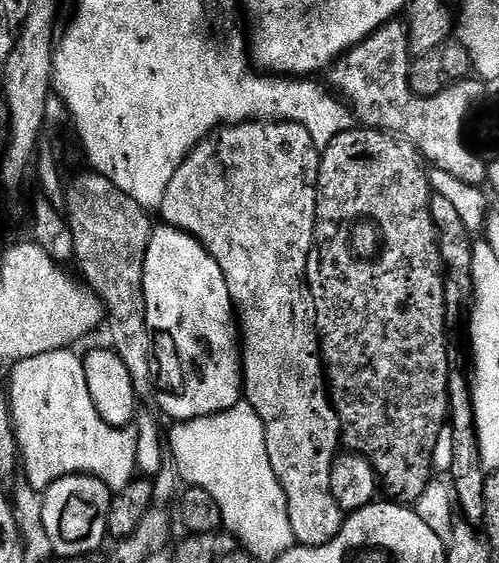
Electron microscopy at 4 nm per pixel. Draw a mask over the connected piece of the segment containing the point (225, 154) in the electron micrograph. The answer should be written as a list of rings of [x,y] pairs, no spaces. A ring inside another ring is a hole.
[[[238,122],[235,124],[225,124],[215,132],[208,135],[195,148],[184,157],[184,162],[178,168],[178,172],[174,172],[174,180],[170,180],[170,184],[166,188],[166,196],[162,196],[162,204],[158,211],[159,217],[164,217],[163,221],[169,226],[173,226],[176,230],[186,232],[190,236],[194,236],[206,248],[206,252],[210,252],[210,256],[218,264],[218,268],[222,268],[222,276],[226,276],[226,288],[230,288],[230,296],[232,297],[232,305],[234,307],[235,317],[238,319],[238,334],[242,339],[242,394],[243,397],[251,404],[258,412],[258,416],[264,425],[266,432],[266,452],[270,456],[270,468],[274,468],[274,476],[278,476],[278,484],[282,484],[282,492],[286,496],[286,508],[290,516],[290,528],[294,532],[297,543],[302,546],[321,546],[330,540],[334,540],[334,536],[338,536],[338,532],[344,526],[346,517],[345,511],[340,509],[338,500],[334,500],[334,492],[330,488],[330,476],[332,475],[332,465],[336,463],[338,451],[342,446],[340,436],[340,418],[336,414],[336,409],[332,407],[332,400],[328,392],[328,383],[324,373],[324,364],[320,356],[320,336],[316,328],[315,305],[312,303],[311,288],[308,286],[307,280],[307,264],[313,246],[313,234],[316,228],[316,181],[320,175],[320,156],[321,147],[314,144],[314,140],[310,138],[310,132],[306,132],[306,128],[302,128],[302,124],[294,124],[293,122]]]

